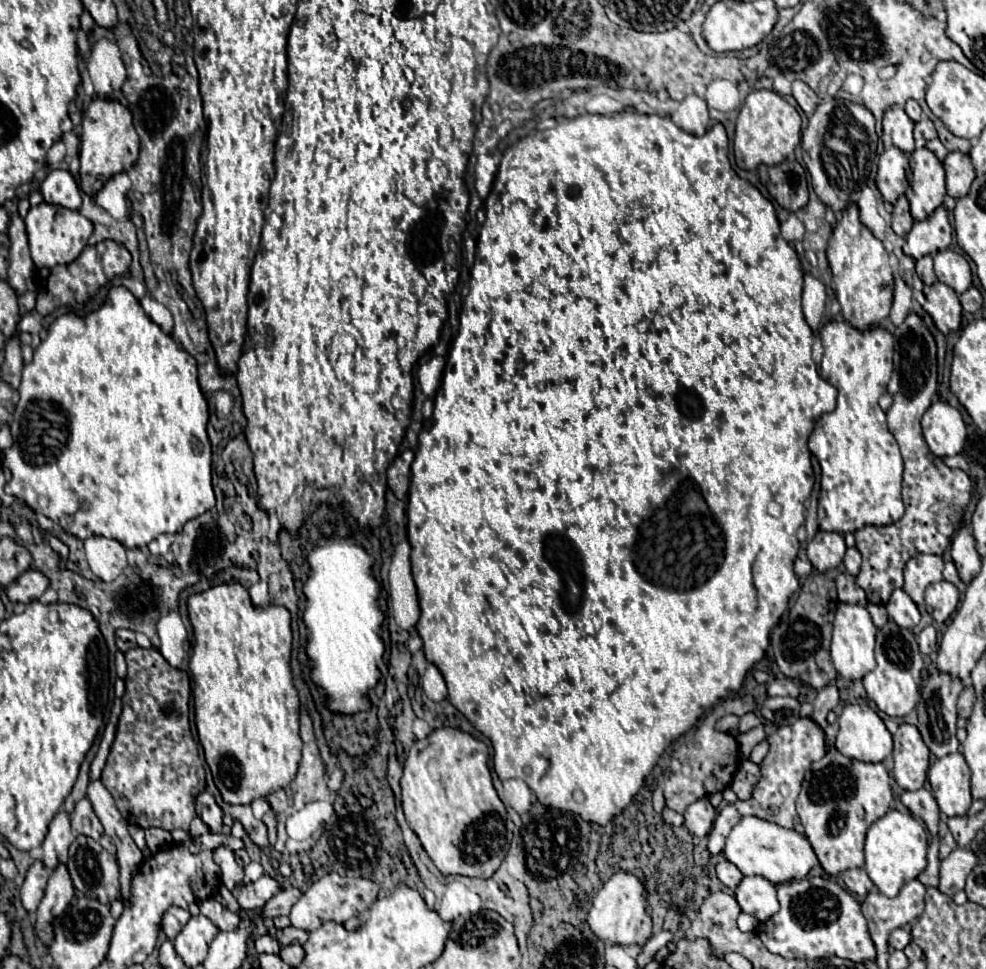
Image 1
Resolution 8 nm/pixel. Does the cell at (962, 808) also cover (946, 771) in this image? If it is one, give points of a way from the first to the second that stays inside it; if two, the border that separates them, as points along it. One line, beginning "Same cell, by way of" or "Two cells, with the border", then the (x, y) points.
Same cell, by way of (954, 787)

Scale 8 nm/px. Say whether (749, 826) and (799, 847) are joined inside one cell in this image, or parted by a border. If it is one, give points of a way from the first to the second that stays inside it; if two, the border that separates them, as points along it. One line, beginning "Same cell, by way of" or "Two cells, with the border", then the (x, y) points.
Same cell, by way of (776, 833)

